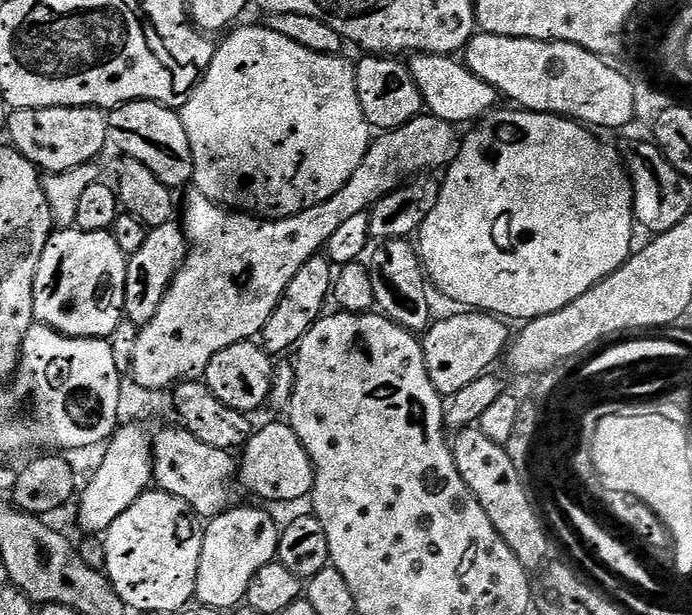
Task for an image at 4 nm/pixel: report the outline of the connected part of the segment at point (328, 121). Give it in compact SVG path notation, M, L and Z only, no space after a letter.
M260 26L256 36L219 41L210 66L179 109L186 138L190 138L195 179L216 184L215 195L221 201L264 218L293 216L338 194L374 139L358 102L353 61L344 59L343 55L314 54L266 26Z

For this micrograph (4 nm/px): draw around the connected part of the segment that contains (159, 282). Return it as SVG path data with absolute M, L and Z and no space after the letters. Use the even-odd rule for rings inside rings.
M169 222L151 229L138 251L128 256L126 270L126 294L124 295L125 317L137 326L143 326L154 318L170 282L176 276L176 271L184 265L184 260L190 251L190 241L184 235L179 223Z

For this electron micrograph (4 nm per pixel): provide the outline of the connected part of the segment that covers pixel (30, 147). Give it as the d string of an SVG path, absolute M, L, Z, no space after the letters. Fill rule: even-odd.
M17 108L7 114L11 147L17 148L44 174L93 163L95 156L109 147L108 118L99 108Z

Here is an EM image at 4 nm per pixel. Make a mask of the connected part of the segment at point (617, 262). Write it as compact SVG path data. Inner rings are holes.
M500 106L489 112L482 119L475 121L474 126L465 131L469 131L465 136L463 133L456 159L443 173L438 206L430 210L430 218L426 218L426 222L422 222L420 227L418 251L431 287L435 291L437 288L446 299L460 304L456 306L490 312L509 321L527 322L539 316L554 314L554 310L562 310L562 306L570 306L574 298L582 298L586 290L590 290L595 284L614 274L614 270L621 268L634 251L632 231L637 231L638 225L636 213L632 211L632 182L625 165L617 157L617 161L612 157L611 150L596 137L599 135L595 131L567 116L554 116L551 112L529 112L519 106L504 107Z

